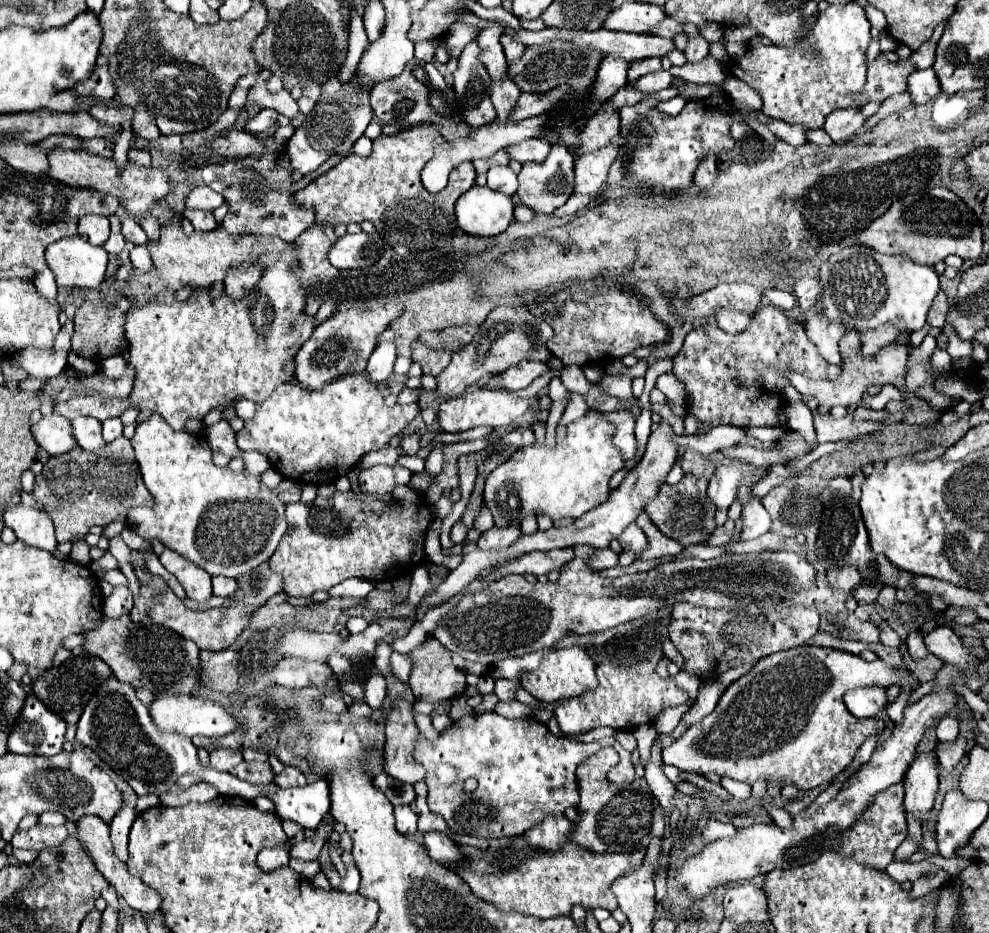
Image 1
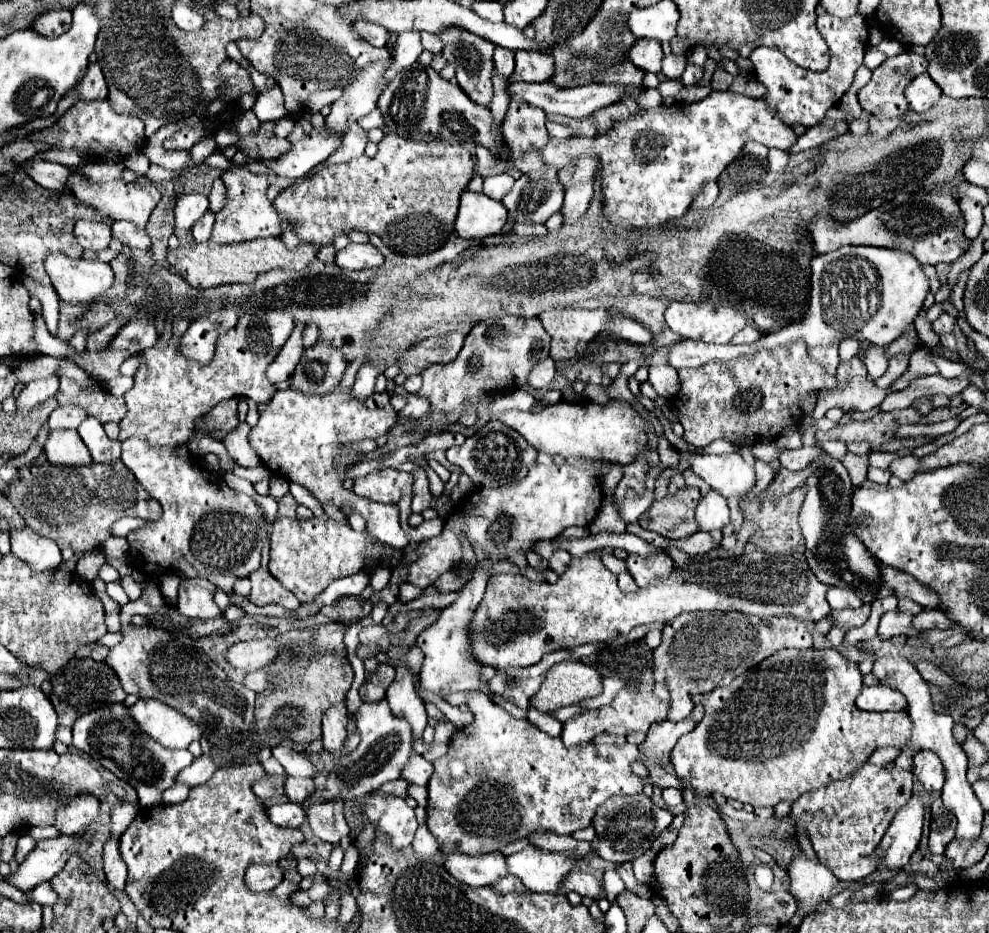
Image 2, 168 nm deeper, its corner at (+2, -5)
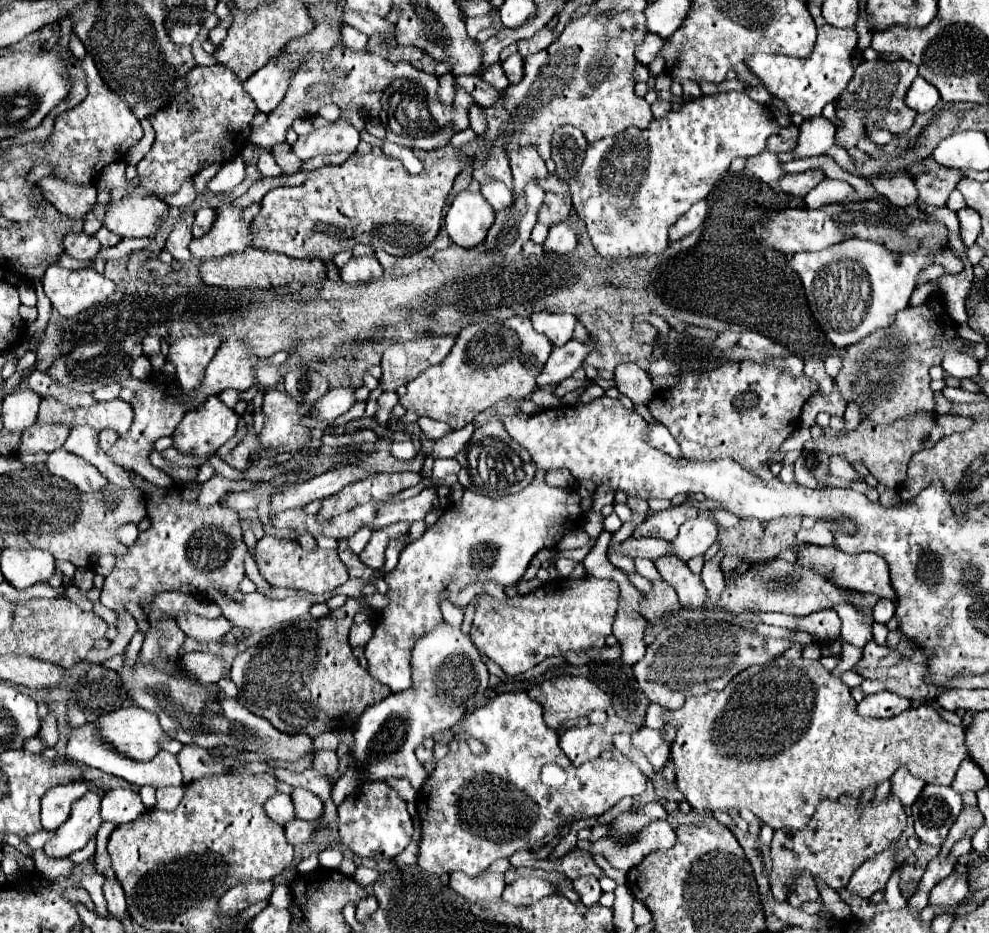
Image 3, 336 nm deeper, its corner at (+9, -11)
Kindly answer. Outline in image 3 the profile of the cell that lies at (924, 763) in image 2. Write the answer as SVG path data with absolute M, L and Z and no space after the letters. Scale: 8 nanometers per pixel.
M900 767L894 773L894 777L890 777L890 795L898 797L904 807L910 807L916 801L916 797L920 795L924 785L926 783L922 779L910 775L904 767Z

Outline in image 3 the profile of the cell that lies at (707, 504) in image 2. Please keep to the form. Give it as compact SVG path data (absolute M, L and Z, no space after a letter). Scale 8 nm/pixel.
M700 513L696 519L690 519L680 527L678 537L670 543L670 555L682 561L704 555L706 549L716 541L716 535L716 523L710 519L708 513Z

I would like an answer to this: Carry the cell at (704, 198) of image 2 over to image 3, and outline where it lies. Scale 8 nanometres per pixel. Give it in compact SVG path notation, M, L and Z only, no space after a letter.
M706 201L694 203L694 205L670 227L670 233L668 233L670 241L672 241L672 243L674 243L674 241L680 241L682 237L686 237L686 235L692 233L694 229L698 229L698 227L704 223L706 215L708 215Z

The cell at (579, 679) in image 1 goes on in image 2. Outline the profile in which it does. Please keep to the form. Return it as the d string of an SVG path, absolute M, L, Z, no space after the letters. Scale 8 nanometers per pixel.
M561 661L549 669L541 689L531 697L531 705L537 711L549 713L597 697L601 691L601 675L593 667L581 661Z

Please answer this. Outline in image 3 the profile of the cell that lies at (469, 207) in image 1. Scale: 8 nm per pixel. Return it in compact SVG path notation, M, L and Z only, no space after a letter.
M462 191L452 201L444 227L454 243L460 247L476 247L484 241L494 223L494 211L480 193Z

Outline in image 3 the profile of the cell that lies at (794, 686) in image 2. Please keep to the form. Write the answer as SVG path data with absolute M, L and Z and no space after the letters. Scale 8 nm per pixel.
M778 657L772 665L748 667L722 691L690 697L676 711L664 709L662 719L676 727L676 739L672 743L676 787L694 811L750 809L772 829L804 829L822 799L838 799L840 795L860 797L868 787L890 779L900 765L926 783L950 785L962 759L968 757L964 729L944 721L932 707L921 704L890 719L860 717L856 713L856 701L840 677L826 671L820 661L804 657L792 661Z

